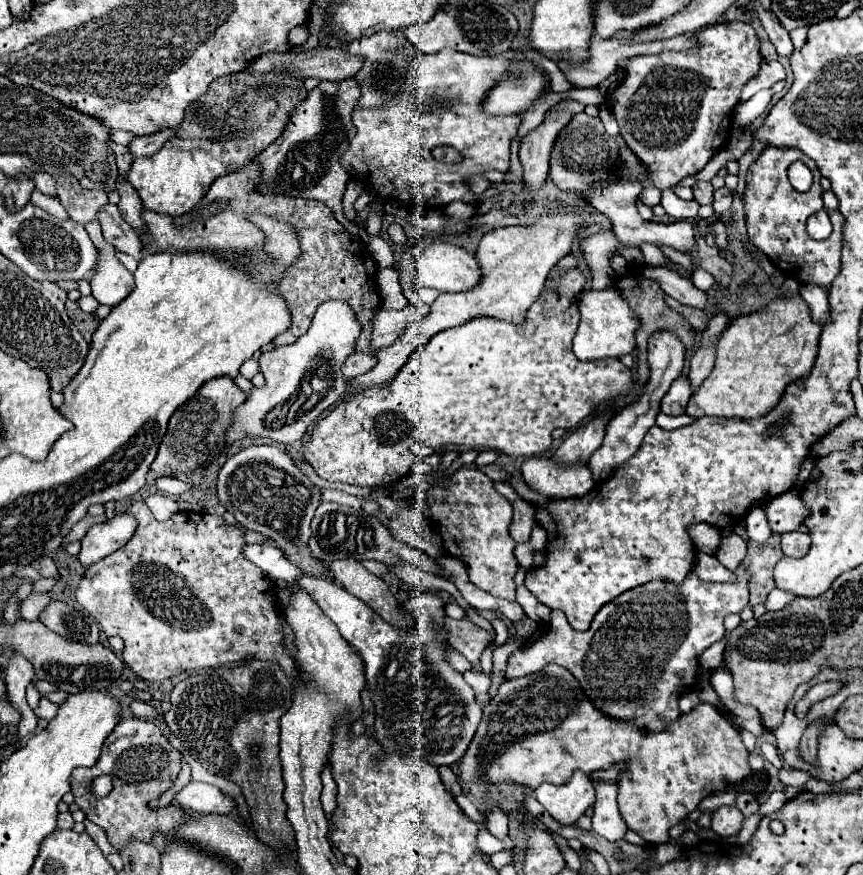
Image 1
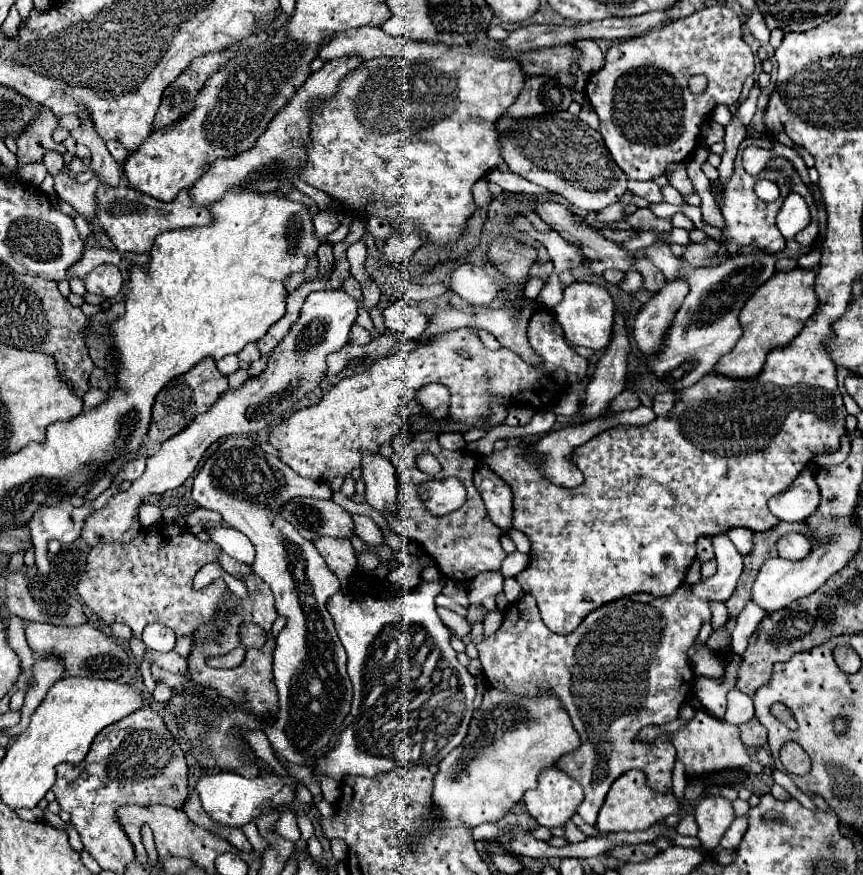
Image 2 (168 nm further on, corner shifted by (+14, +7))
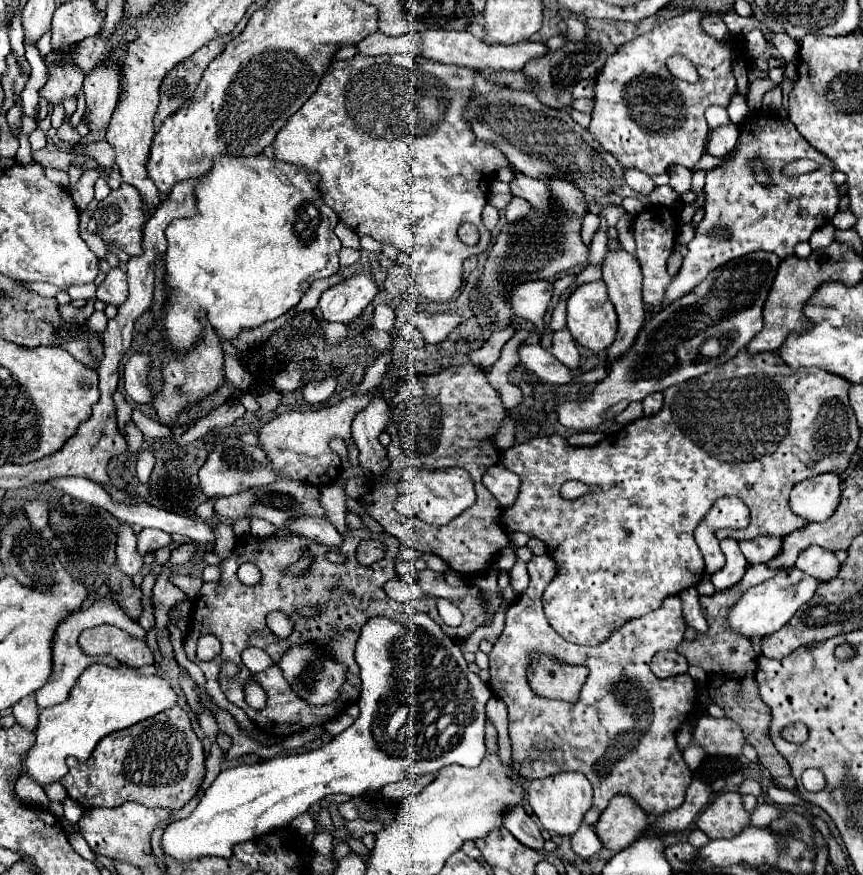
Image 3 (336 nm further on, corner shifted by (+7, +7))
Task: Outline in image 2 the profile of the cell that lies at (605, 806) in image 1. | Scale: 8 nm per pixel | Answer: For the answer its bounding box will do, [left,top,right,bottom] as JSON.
[478,535,742,825]

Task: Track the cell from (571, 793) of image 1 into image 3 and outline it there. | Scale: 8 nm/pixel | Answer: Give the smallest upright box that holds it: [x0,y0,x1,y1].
[525,771,593,837]

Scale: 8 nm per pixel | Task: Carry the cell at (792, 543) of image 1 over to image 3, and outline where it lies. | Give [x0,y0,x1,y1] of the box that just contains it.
[795,547,841,583]

